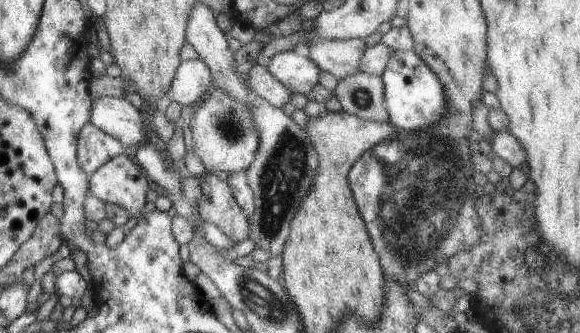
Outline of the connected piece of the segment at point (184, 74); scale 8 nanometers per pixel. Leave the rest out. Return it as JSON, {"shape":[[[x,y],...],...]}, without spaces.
{"shape":[[[196,56],[194,59],[182,60],[176,69],[174,80],[166,97],[179,105],[196,102],[206,90],[213,85],[212,73],[208,65]]]}

